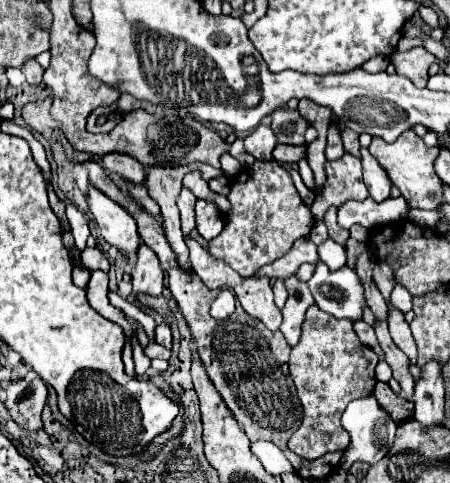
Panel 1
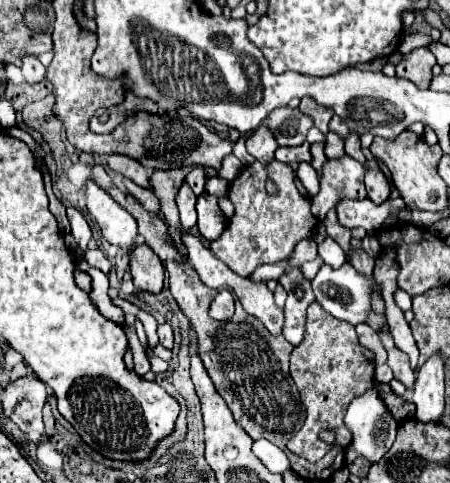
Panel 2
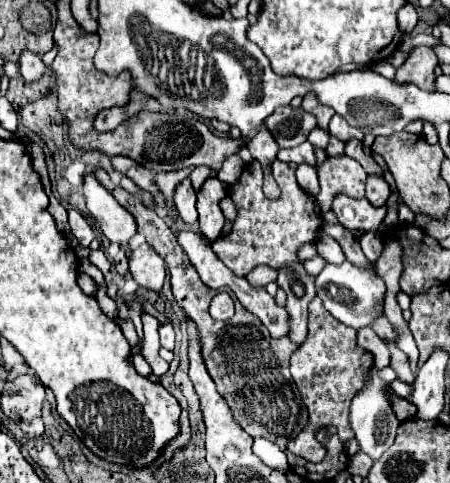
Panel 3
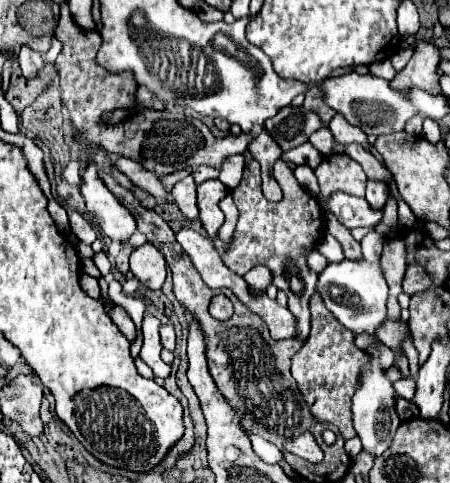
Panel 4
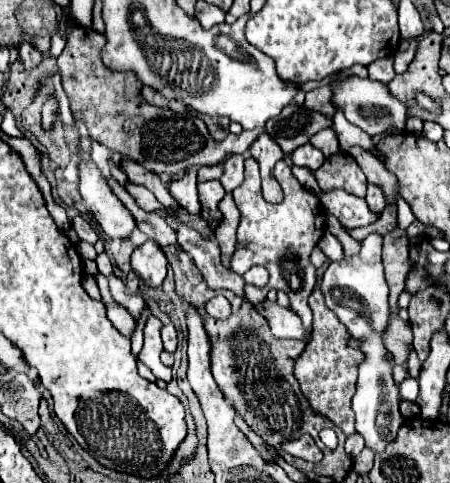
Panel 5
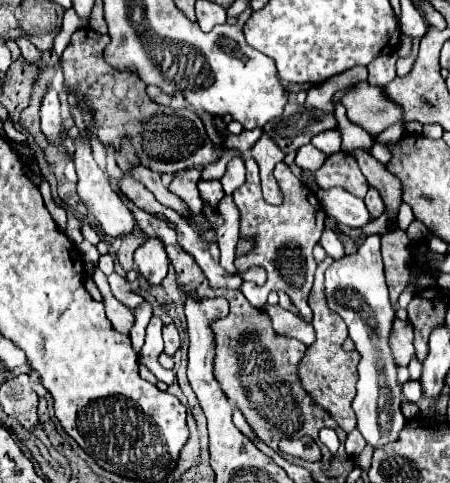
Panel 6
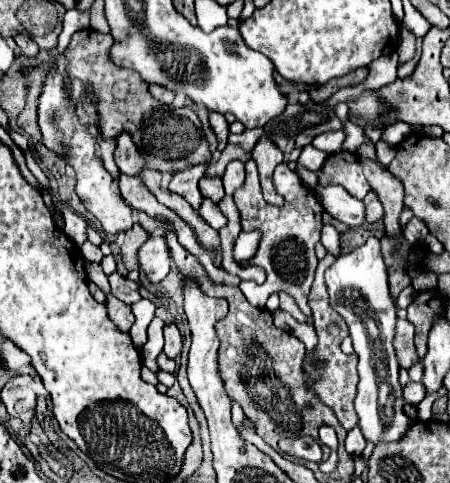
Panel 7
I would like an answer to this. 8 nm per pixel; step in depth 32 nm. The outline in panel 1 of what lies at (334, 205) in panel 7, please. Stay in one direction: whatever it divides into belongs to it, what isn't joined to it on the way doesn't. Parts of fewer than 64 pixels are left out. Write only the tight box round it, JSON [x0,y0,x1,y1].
[338,198,408,230]

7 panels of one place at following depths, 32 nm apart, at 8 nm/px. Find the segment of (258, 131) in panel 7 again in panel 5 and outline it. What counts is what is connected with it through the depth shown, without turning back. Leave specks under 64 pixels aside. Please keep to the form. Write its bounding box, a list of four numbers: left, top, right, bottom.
[58,26,260,176]

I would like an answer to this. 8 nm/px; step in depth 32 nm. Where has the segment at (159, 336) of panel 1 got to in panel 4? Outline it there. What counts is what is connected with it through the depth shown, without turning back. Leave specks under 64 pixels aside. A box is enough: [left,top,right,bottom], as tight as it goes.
[160,324,176,352]

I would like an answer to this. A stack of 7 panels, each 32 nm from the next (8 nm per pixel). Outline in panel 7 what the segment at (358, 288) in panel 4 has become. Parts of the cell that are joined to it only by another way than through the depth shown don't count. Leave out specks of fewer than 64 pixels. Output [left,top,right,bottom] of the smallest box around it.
[326,238,412,444]

